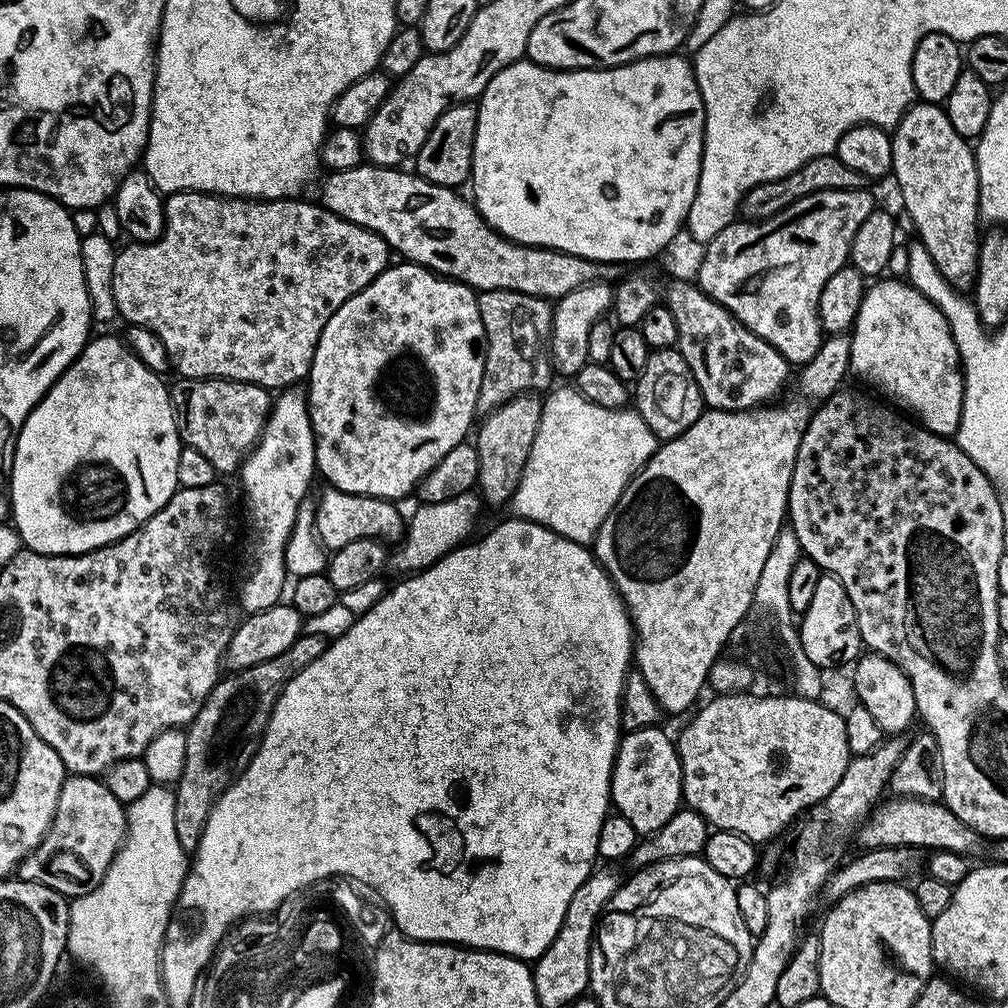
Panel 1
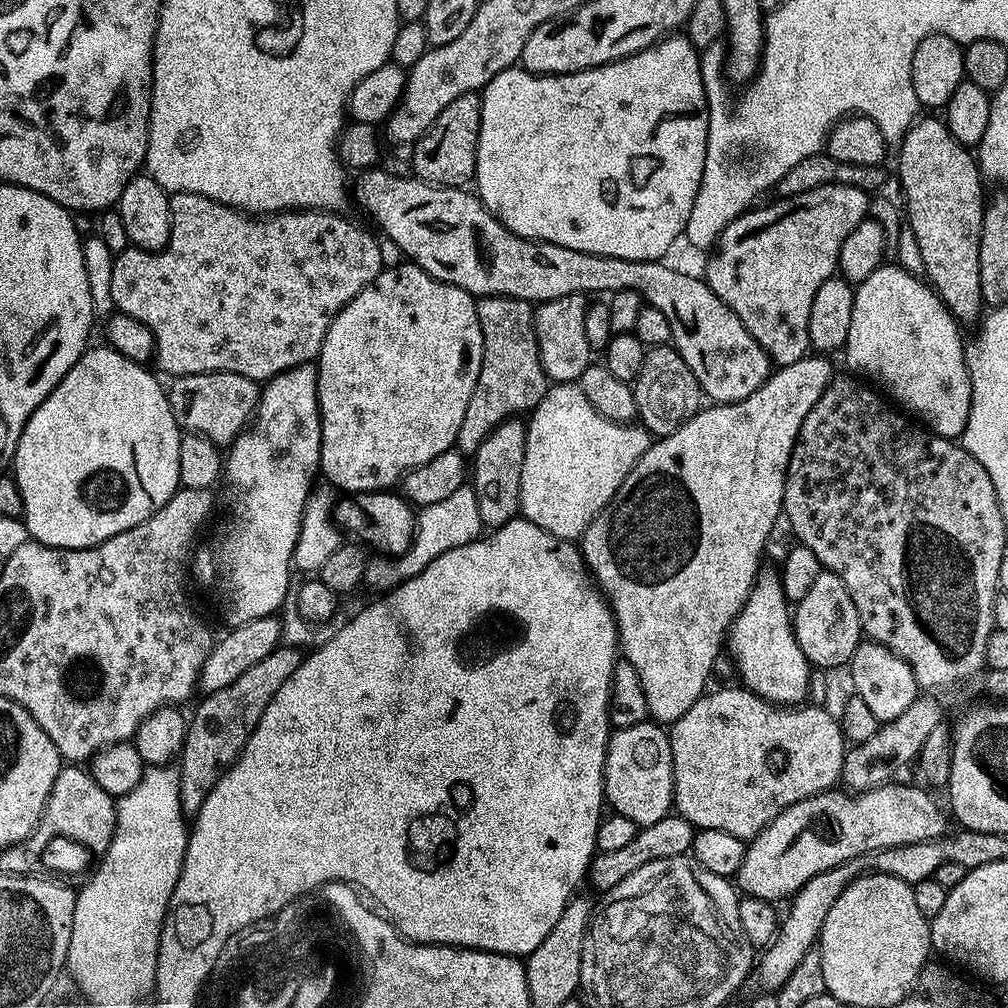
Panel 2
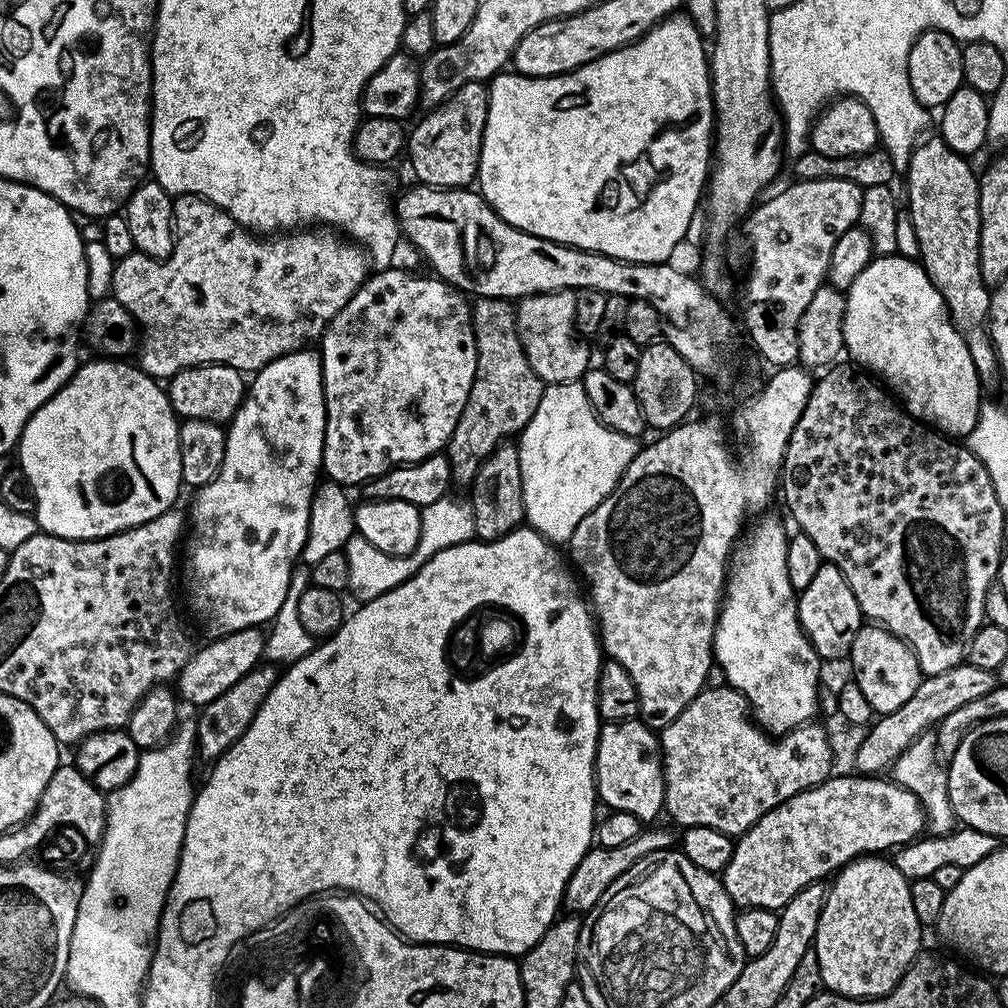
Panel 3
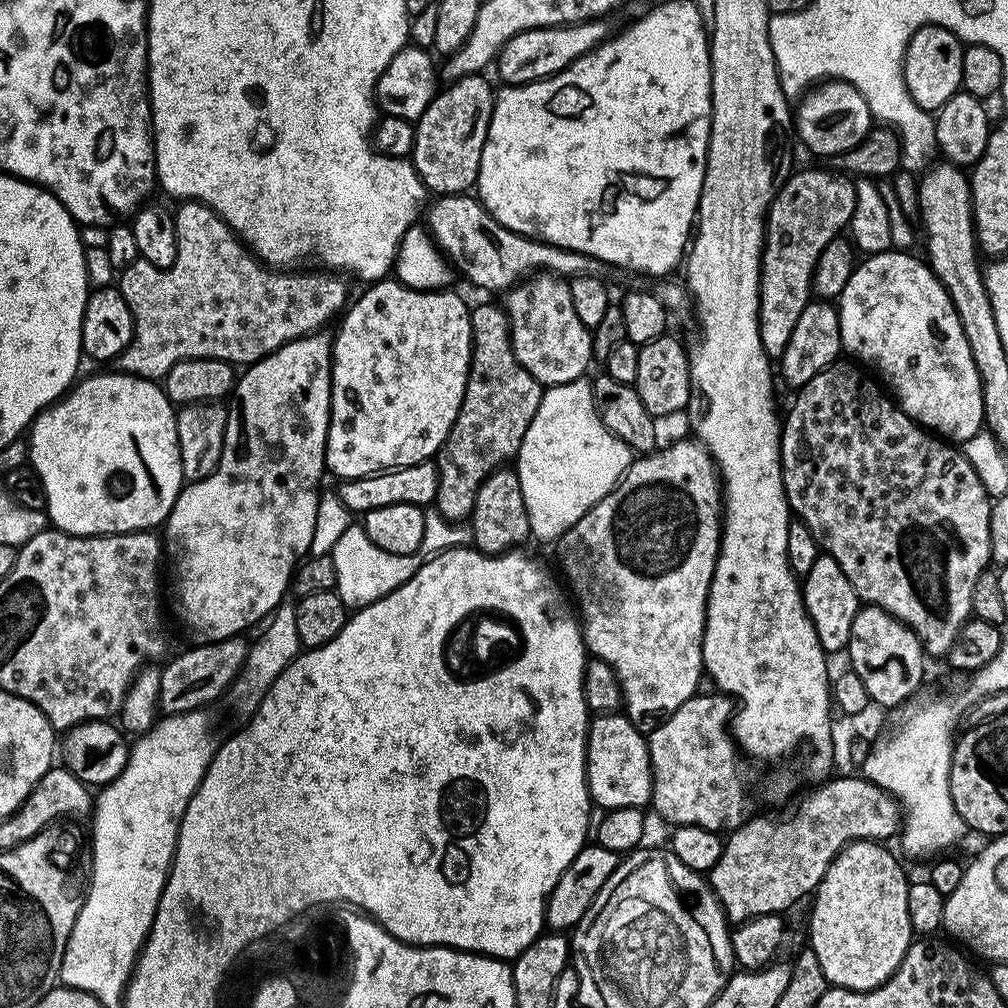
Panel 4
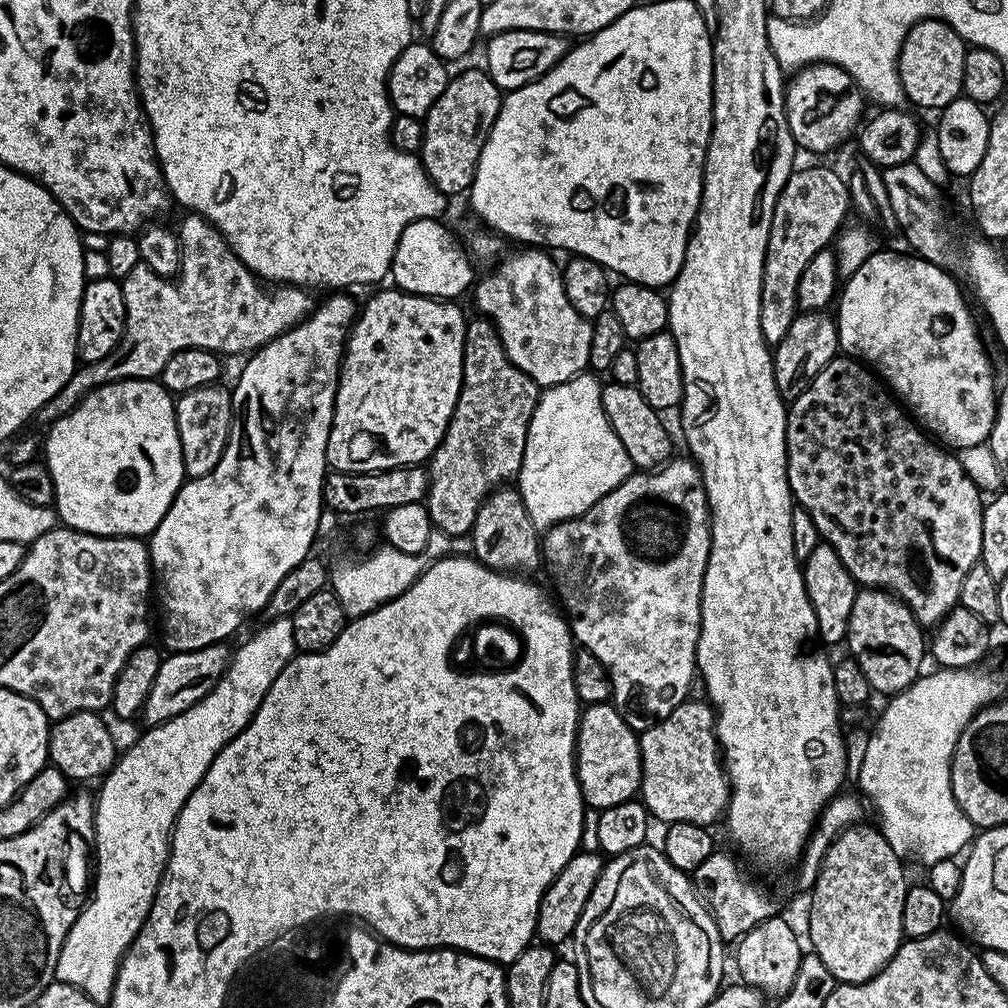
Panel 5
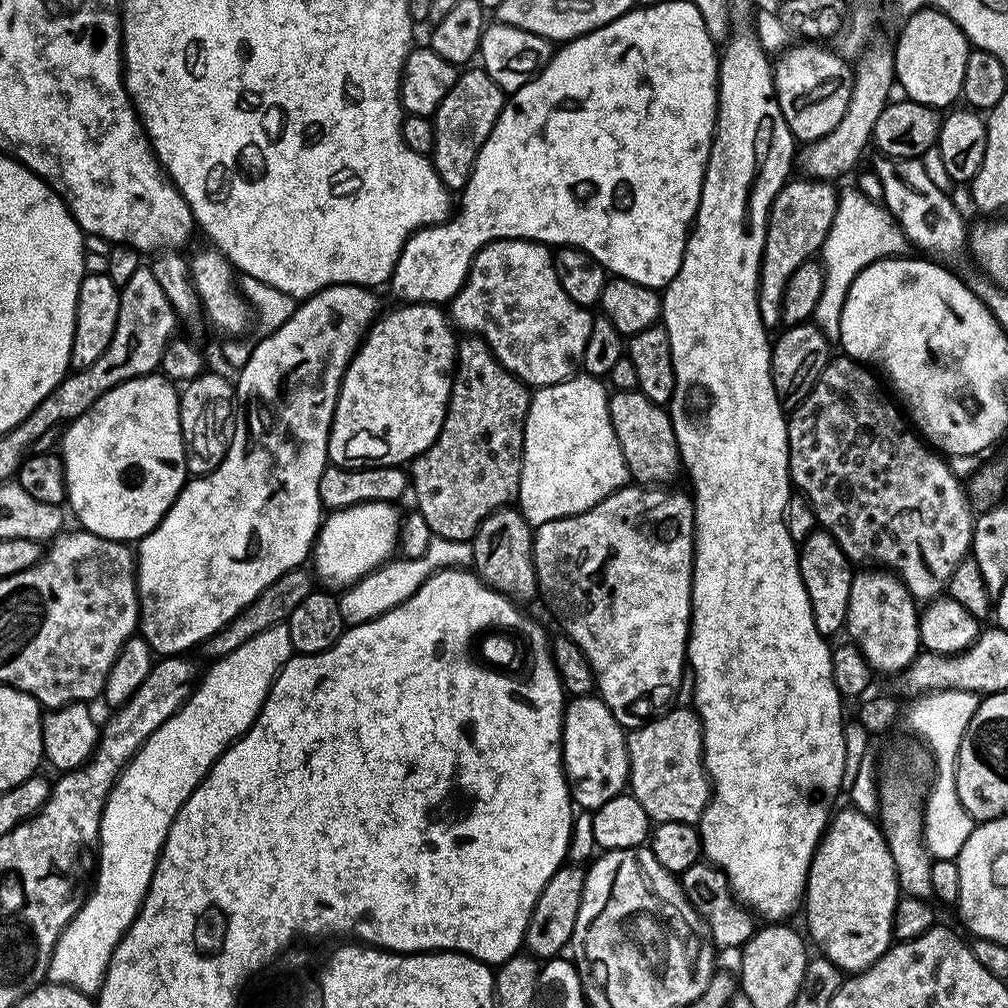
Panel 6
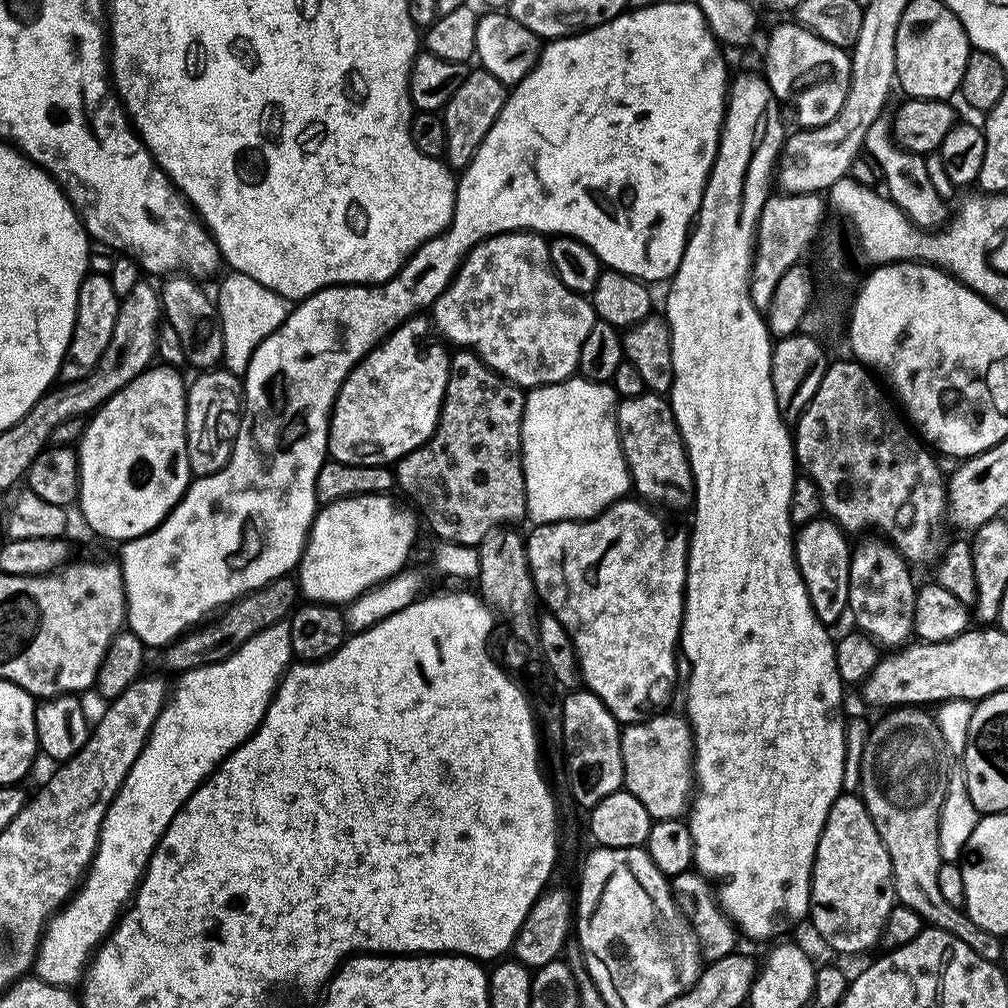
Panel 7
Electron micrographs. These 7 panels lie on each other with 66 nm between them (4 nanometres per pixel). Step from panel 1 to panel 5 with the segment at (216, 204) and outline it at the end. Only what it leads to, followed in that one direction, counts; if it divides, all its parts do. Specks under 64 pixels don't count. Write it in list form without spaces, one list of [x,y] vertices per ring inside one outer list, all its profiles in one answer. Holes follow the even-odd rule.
[[[188,214],[185,217],[180,228],[178,227],[182,257],[181,273],[178,277],[180,285],[176,285],[176,282],[169,277],[154,274],[154,270],[147,268],[144,263],[130,270],[128,277],[122,281],[126,302],[126,326],[122,342],[110,354],[106,354],[106,358],[77,367],[66,382],[66,386],[40,407],[39,419],[51,422],[57,420],[59,416],[70,414],[70,410],[78,406],[78,402],[86,393],[104,384],[117,384],[119,380],[155,380],[166,366],[166,362],[170,362],[170,358],[174,358],[174,354],[182,350],[201,348],[207,352],[223,354],[225,357],[226,355],[243,357],[245,354],[251,354],[257,348],[266,347],[271,340],[290,331],[295,324],[300,324],[311,316],[314,307],[311,291],[295,286],[276,286],[271,289],[273,292],[260,288],[261,281],[256,273],[251,272],[240,261],[238,254],[234,254],[228,241],[213,224],[208,223],[199,214]]]

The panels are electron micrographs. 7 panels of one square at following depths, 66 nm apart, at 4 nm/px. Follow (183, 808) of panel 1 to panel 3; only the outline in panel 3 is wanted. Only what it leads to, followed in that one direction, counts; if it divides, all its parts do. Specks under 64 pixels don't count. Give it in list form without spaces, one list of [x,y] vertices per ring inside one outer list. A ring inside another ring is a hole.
[[[261,662],[251,668],[245,676],[238,678],[238,682],[230,686],[230,690],[218,694],[214,702],[203,705],[199,709],[200,717],[195,717],[194,723],[196,725],[196,751],[201,761],[219,760],[230,746],[234,746],[234,742],[238,742],[238,738],[242,738],[242,734],[246,734],[250,722],[254,722],[254,714],[258,714],[266,694],[270,694],[270,690],[276,684],[277,675],[277,665]]]

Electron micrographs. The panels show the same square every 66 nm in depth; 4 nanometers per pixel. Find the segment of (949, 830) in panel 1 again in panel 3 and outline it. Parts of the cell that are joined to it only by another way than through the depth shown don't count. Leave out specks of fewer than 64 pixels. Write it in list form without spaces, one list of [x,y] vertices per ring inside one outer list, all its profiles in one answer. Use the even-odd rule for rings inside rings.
[[[829,775],[828,779],[812,788],[794,794],[786,802],[774,806],[750,830],[746,830],[732,845],[730,862],[722,873],[724,889],[737,909],[771,908],[779,910],[806,886],[823,881],[845,868],[849,862],[865,854],[884,854],[897,846],[909,844],[925,831],[926,817],[920,799],[906,790],[895,779],[879,775]]]

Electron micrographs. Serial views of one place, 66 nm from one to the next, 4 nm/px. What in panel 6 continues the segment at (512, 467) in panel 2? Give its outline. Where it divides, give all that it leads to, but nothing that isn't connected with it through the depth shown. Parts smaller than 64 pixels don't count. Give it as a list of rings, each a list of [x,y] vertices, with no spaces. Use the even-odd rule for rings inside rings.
[[[519,507],[499,508],[494,514],[487,516],[470,541],[472,564],[476,575],[485,584],[511,600],[525,602],[524,600],[534,599],[538,596],[538,585],[532,557],[533,535],[533,525],[520,513]]]

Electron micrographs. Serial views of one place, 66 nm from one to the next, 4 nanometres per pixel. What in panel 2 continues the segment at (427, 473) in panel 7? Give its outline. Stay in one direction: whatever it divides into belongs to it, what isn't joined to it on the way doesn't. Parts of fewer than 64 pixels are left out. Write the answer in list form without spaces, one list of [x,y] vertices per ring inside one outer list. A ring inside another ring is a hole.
[[[481,296],[476,300],[476,313],[482,330],[484,353],[474,394],[470,394],[470,406],[466,406],[466,418],[462,418],[462,426],[458,426],[456,435],[455,447],[465,454],[476,453],[484,439],[503,420],[531,413],[550,387],[540,361],[533,305],[513,296]]]

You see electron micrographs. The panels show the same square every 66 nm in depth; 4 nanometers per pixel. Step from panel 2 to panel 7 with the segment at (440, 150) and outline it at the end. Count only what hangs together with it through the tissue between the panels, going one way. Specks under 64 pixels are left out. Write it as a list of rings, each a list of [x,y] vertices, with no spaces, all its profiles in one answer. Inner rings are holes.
[[[482,67],[469,71],[468,77],[454,90],[454,98],[446,102],[442,110],[446,126],[446,150],[444,156],[449,168],[462,170],[470,166],[474,154],[478,154],[478,146],[482,146],[482,138],[490,134],[490,126],[502,114],[502,106],[508,100],[509,89],[494,74]]]

